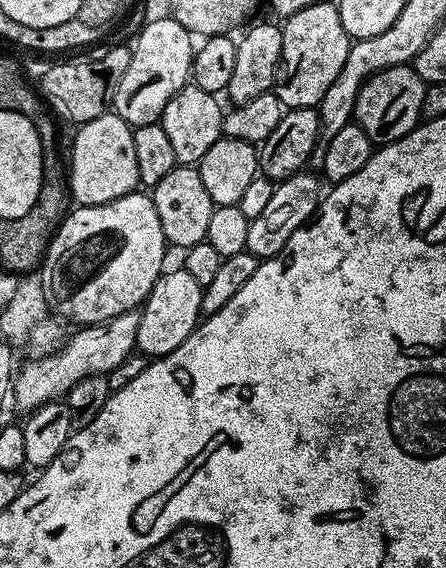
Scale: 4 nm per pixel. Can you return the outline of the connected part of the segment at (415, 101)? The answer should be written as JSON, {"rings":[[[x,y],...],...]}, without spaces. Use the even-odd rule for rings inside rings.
{"rings":[[[398,64],[395,68],[373,74],[363,83],[357,94],[354,123],[359,124],[365,134],[369,134],[372,144],[391,144],[412,132],[420,123],[426,89],[427,84],[415,72],[414,67],[406,64]]]}

